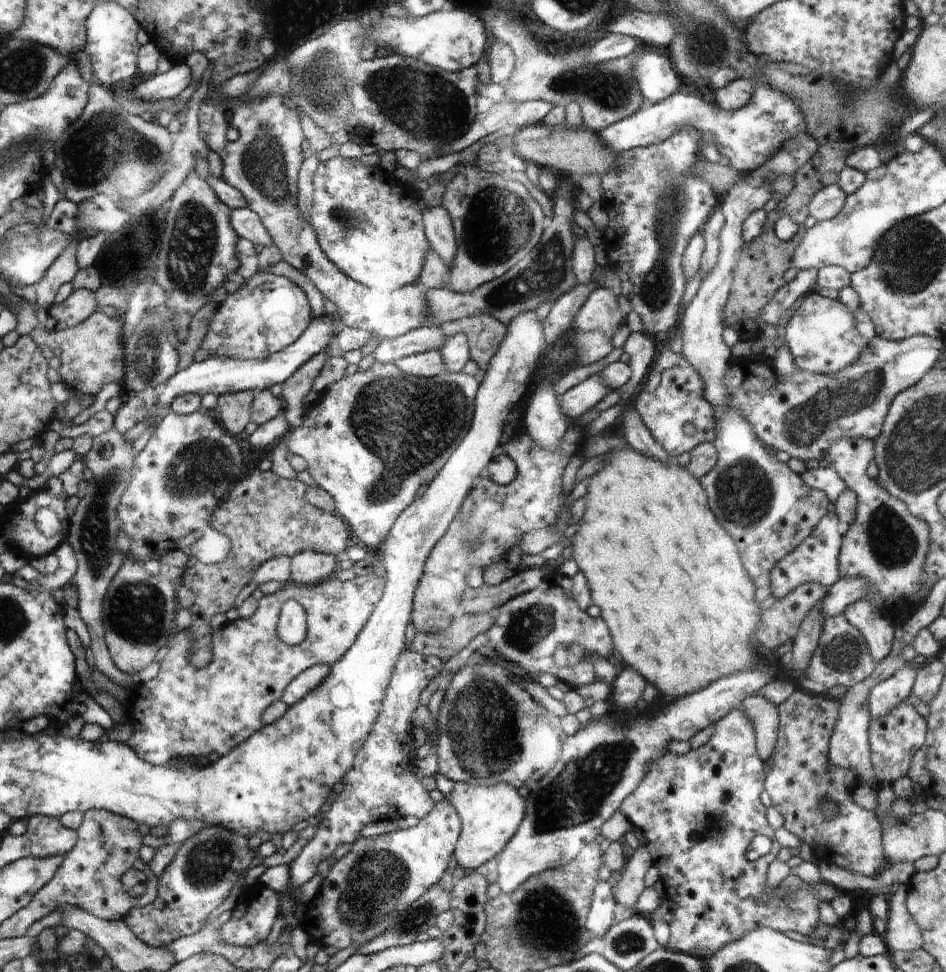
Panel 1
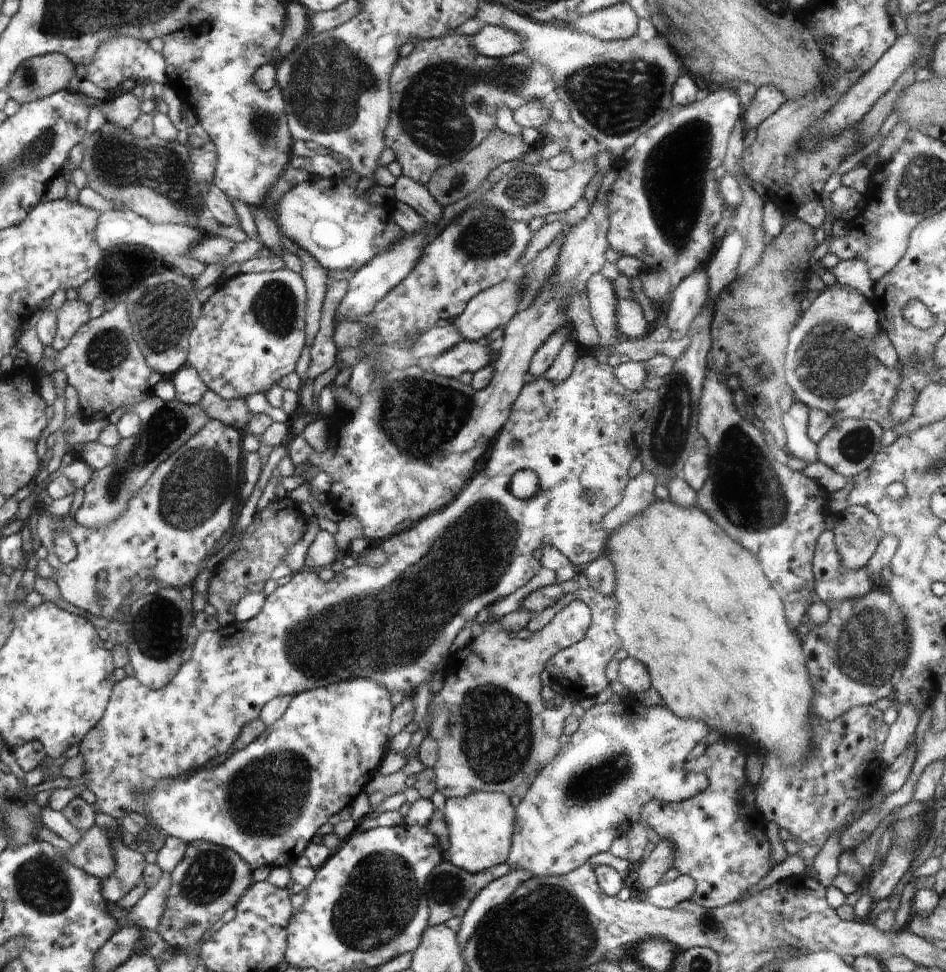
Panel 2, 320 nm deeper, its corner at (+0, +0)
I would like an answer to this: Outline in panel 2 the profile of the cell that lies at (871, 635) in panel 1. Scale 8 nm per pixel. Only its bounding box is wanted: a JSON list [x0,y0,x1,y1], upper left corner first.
[813,530,874,603]

